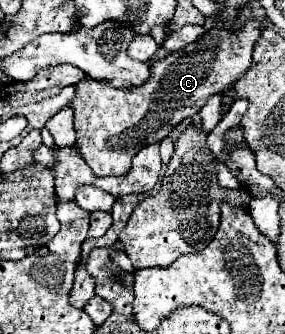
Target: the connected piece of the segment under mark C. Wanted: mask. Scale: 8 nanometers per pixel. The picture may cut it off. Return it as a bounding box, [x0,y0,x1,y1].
[69,20,261,178]

